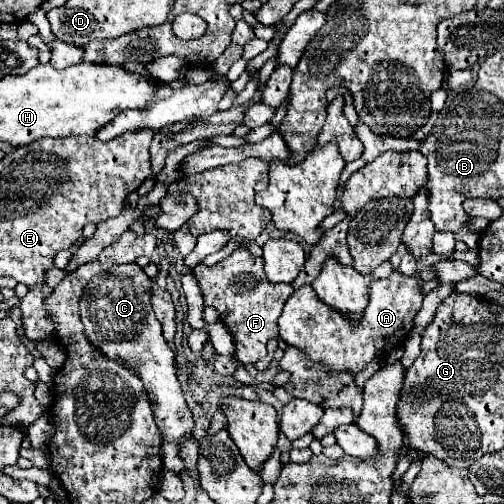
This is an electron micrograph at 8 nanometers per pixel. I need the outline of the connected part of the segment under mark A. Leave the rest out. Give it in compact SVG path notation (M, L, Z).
M391 272L389 278L377 280L369 286L369 306L365 308L365 316L361 322L353 322L343 314L337 314L329 306L323 306L319 302L315 290L307 284L295 290L279 316L279 334L281 338L299 350L303 350L311 360L325 362L331 366L331 370L351 370L353 374L361 372L373 358L385 360L389 352L393 352L401 342L409 336L413 328L413 318L421 310L423 294L421 294L423 282L419 280L419 274L415 276L403 276L397 272Z

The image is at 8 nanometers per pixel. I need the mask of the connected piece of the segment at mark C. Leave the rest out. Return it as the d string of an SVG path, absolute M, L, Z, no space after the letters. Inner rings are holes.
M119 264L111 270L97 274L87 282L83 290L83 298L79 300L81 322L91 344L107 358L121 362L133 374L137 374L147 390L151 400L151 408L155 414L155 422L163 434L163 442L183 440L181 458L185 468L191 470L191 476L197 478L197 442L185 440L187 434L193 432L193 416L185 404L181 386L175 376L173 352L167 346L161 324L155 318L155 312L149 304L151 298L151 280L137 264Z

